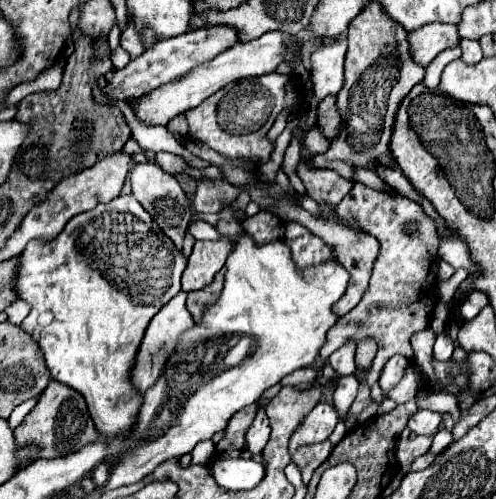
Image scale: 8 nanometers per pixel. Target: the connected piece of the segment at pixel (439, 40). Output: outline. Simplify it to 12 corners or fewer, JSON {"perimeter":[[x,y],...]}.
{"perimeter":[[434,23],[412,33],[414,61],[430,65],[458,47],[456,25]]}

